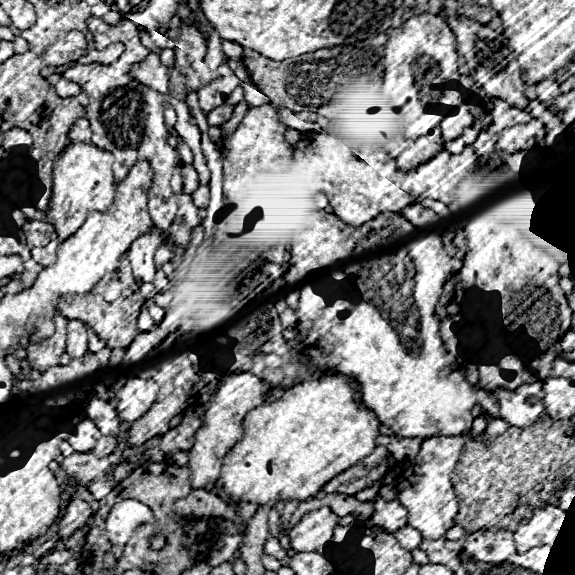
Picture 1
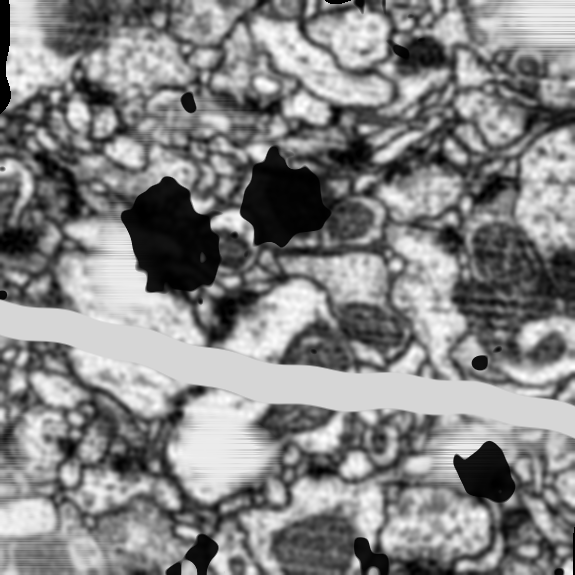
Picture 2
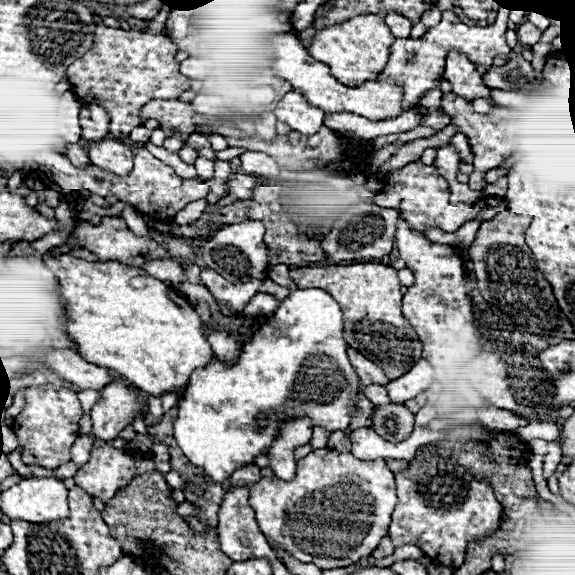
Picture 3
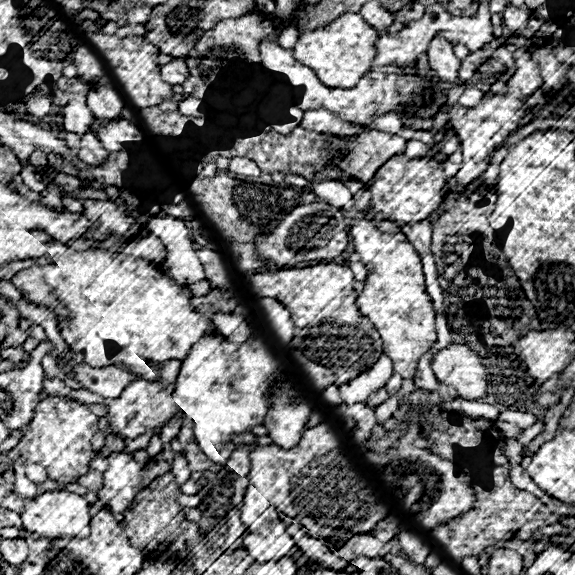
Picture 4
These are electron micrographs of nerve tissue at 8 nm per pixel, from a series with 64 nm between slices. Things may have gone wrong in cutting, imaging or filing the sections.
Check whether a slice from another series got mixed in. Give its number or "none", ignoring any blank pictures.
none

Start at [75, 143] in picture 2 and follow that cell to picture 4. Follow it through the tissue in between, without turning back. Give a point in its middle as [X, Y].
[92, 152]

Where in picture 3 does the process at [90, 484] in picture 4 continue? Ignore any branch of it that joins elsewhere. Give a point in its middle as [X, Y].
[66, 471]

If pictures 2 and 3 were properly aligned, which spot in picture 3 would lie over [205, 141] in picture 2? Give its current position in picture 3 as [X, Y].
[193, 151]

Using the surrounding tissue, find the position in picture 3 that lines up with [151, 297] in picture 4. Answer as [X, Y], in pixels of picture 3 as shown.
[158, 318]

